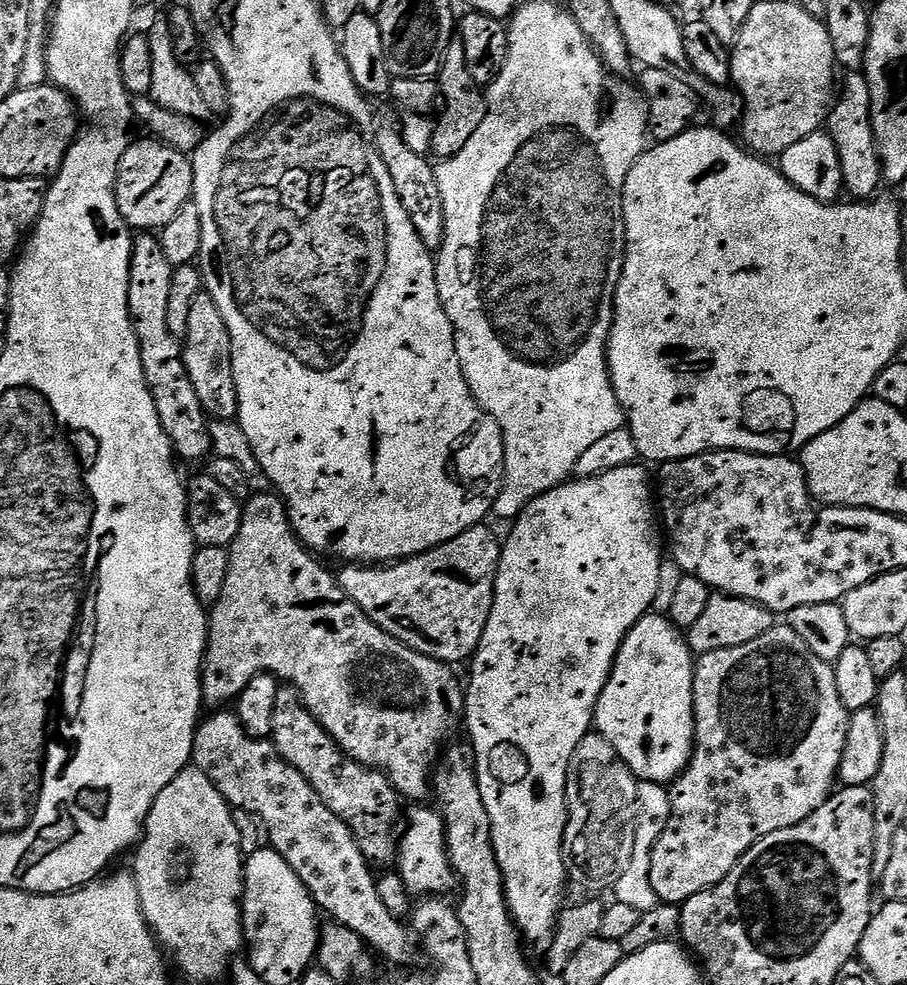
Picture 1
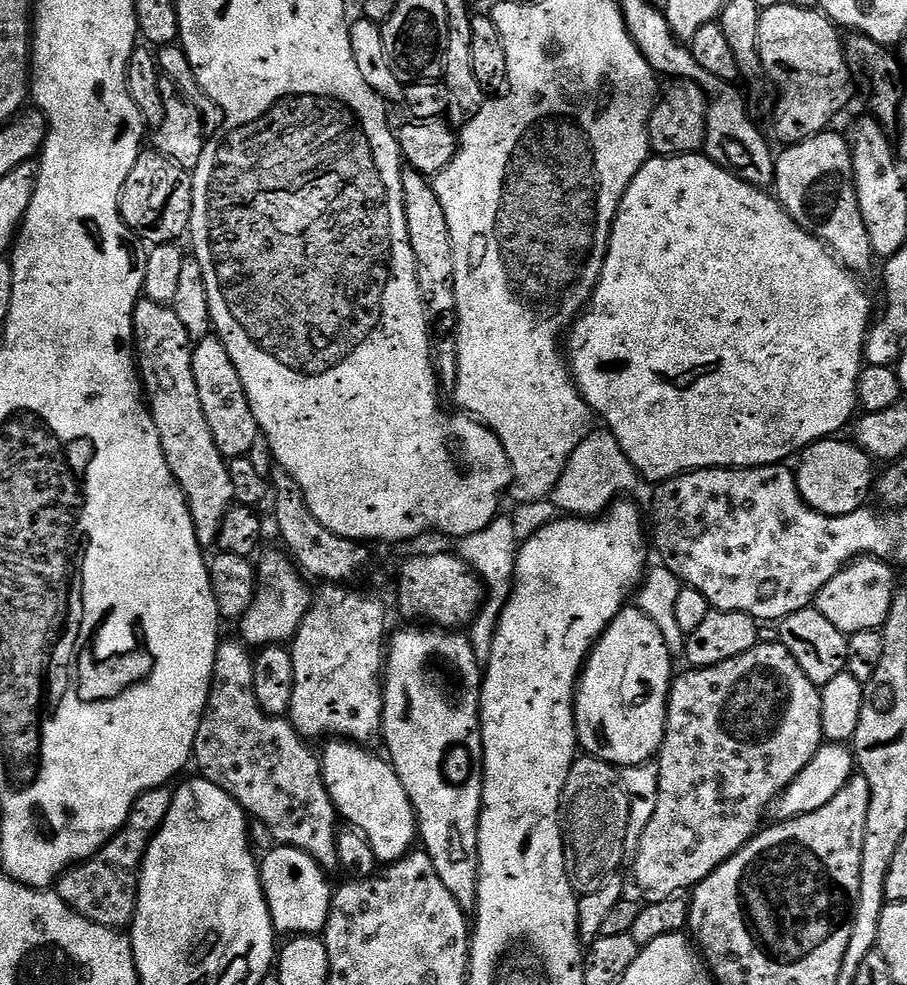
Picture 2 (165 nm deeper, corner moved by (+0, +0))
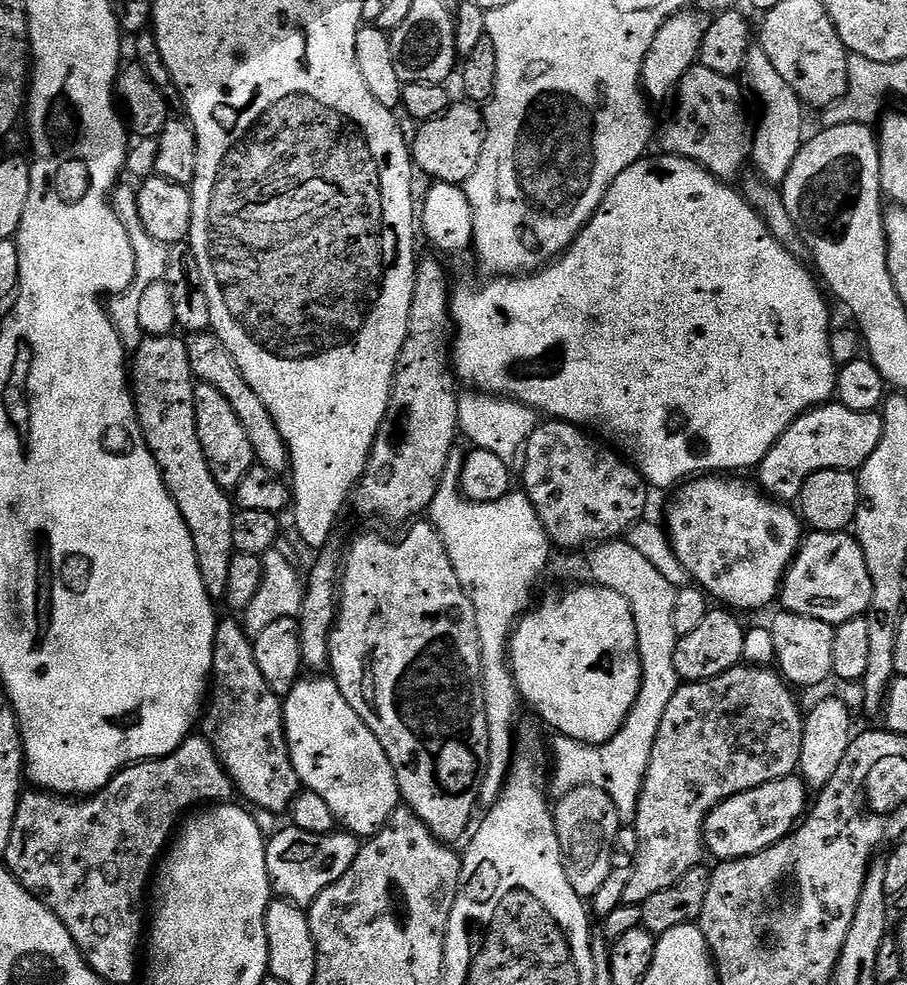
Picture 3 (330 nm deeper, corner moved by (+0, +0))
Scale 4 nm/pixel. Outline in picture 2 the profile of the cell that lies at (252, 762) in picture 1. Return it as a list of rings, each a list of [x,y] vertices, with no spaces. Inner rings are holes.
[[[239,639],[227,640],[216,646],[208,705],[204,717],[200,719],[192,747],[194,764],[200,767],[199,775],[226,790],[226,794],[233,796],[249,817],[261,819],[267,824],[277,845],[310,854],[325,870],[339,869],[341,862],[336,837],[338,809],[324,784],[321,757],[308,749],[309,741],[296,733],[291,720],[266,714],[262,706],[258,706],[258,698],[254,698],[253,653]]]

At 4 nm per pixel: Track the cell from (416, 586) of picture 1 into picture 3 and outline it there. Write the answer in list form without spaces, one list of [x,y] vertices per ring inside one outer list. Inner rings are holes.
[[[211,330],[189,335],[186,343],[193,377],[197,381],[214,386],[214,390],[219,390],[226,397],[226,402],[234,406],[234,414],[238,414],[238,422],[242,422],[246,436],[250,438],[250,444],[256,455],[256,463],[266,466],[266,470],[274,470],[281,474],[287,473],[292,467],[288,443],[282,438],[266,402],[262,402],[262,398],[258,398],[258,394],[250,390],[250,382],[242,378],[242,370],[238,362],[234,362],[230,350],[226,350],[224,343]]]

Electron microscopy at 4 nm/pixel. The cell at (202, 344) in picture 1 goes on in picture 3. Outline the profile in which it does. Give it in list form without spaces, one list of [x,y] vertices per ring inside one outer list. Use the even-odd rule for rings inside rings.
[[[200,382],[194,390],[194,410],[198,442],[202,442],[202,450],[214,480],[226,490],[235,490],[256,463],[256,455],[242,422],[238,422],[238,414],[234,414],[234,406],[230,406],[230,402],[226,402],[226,397],[219,390],[214,390],[214,386]]]

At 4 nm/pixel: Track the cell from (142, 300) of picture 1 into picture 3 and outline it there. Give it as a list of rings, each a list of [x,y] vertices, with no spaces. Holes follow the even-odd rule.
[[[176,334],[145,335],[133,356],[136,357],[130,360],[130,387],[140,428],[144,431],[148,449],[158,462],[164,485],[168,487],[168,493],[174,498],[192,535],[206,594],[214,602],[223,601],[234,555],[236,512],[233,497],[214,480],[202,442],[198,442],[194,410],[196,384],[190,370],[188,345]]]

